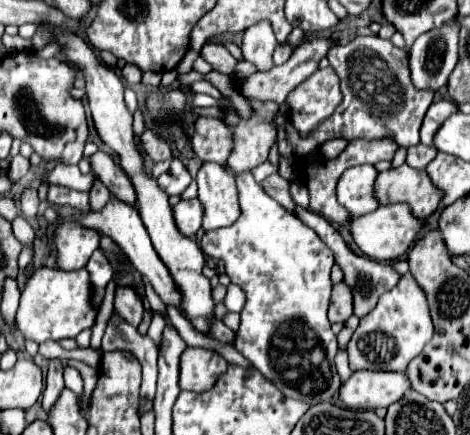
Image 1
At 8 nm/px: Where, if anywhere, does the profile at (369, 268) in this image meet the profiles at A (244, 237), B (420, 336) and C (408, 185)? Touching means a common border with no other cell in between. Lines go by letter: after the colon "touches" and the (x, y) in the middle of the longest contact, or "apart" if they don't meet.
A: touches (316, 235)
B: touches (379, 297)
C: apart

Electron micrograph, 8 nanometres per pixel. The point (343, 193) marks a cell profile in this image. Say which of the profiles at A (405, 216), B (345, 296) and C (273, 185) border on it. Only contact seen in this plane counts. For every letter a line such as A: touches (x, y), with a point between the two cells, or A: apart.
A: touches (364, 213)
B: apart
C: apart

